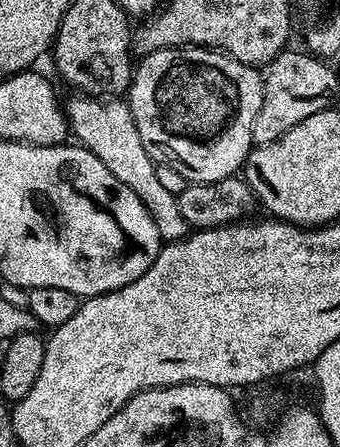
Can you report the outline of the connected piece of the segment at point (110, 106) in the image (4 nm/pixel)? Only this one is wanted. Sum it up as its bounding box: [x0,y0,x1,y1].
[64,96,191,243]

